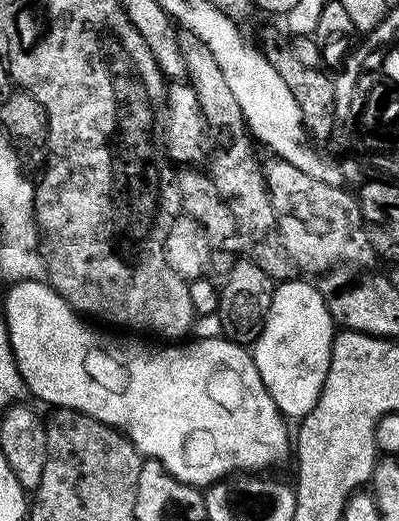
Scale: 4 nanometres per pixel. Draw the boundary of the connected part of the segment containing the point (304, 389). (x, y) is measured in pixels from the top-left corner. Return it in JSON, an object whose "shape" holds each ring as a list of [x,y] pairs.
{"shape":[[[281,280],[275,284],[266,322],[261,335],[252,346],[252,352],[254,352],[254,365],[258,368],[257,380],[270,394],[283,417],[287,419],[306,417],[308,411],[312,411],[312,407],[318,402],[318,397],[322,394],[322,384],[326,382],[330,370],[330,352],[334,346],[335,336],[334,320],[330,318],[326,301],[320,295],[317,284]]]}

